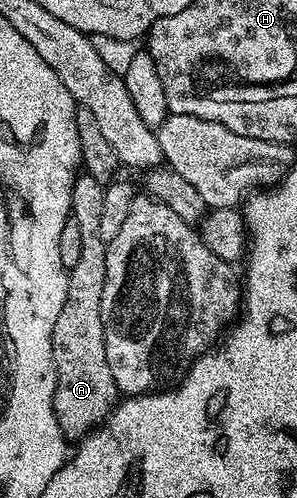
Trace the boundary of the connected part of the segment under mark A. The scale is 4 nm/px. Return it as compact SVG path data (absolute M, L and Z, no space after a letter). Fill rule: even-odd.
M85 173L79 174L72 185L72 201L70 202L70 213L72 218L80 225L80 242L83 246L80 249L80 261L76 261L76 265L68 268L68 297L64 297L64 309L60 309L60 317L56 317L56 325L52 329L52 353L54 354L54 368L56 369L56 393L54 394L54 412L56 413L56 421L60 425L63 435L70 441L81 441L85 435L89 435L98 424L103 423L110 412L118 406L120 402L120 392L116 381L112 381L112 369L108 369L108 353L104 349L104 325L100 317L100 301L104 297L104 277L106 276L106 248L107 244L98 235L100 233L100 212L104 209L104 193L105 186L96 181L96 177Z

